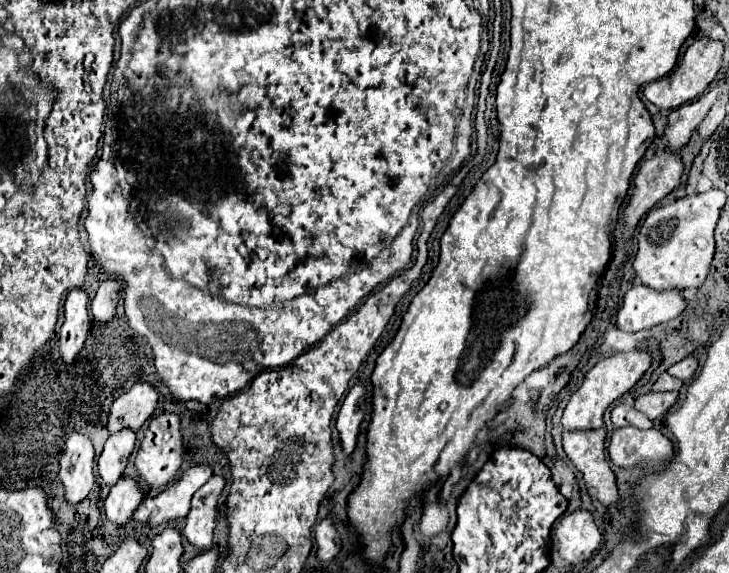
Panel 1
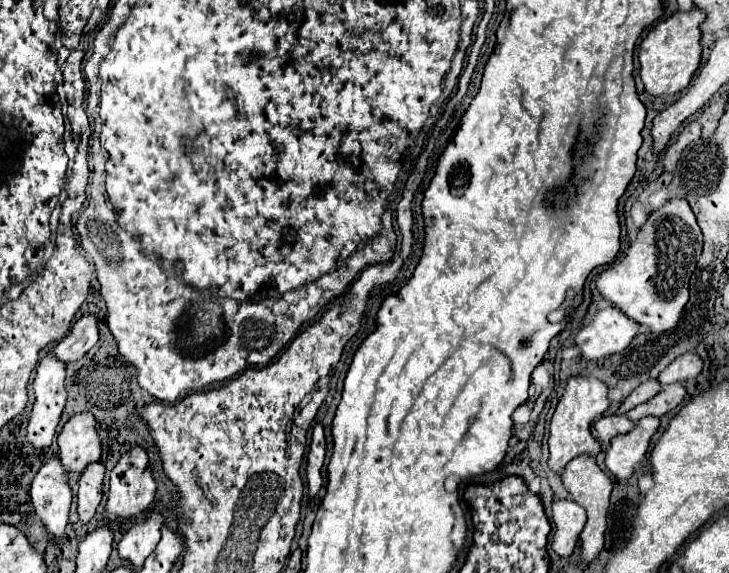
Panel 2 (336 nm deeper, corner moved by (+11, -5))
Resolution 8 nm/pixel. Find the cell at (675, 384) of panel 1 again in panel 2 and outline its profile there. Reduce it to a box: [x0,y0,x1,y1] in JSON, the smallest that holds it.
[618,379,662,415]

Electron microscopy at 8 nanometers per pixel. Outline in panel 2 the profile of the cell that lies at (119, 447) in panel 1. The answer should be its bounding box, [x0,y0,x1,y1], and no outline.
[78,461,104,523]

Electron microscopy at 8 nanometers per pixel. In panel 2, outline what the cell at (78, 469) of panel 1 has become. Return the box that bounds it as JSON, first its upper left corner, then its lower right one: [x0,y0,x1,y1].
[30,455,72,537]

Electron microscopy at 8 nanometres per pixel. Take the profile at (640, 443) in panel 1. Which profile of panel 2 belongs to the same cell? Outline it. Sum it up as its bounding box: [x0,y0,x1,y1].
[606,417,658,479]

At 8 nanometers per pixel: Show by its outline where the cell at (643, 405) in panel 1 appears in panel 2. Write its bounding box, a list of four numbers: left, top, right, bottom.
[626,383,686,421]

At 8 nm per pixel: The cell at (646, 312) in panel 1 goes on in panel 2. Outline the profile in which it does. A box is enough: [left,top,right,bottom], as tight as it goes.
[576,305,640,359]

